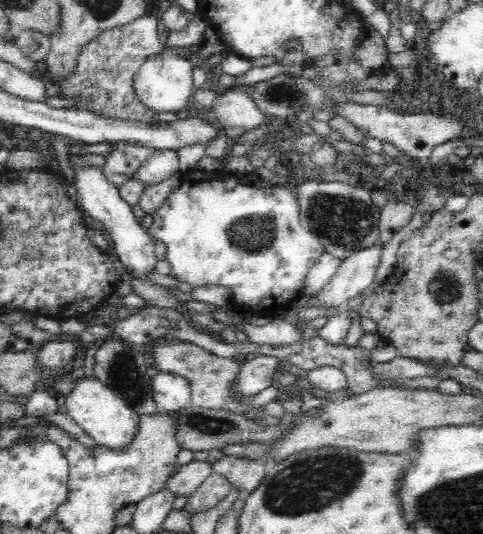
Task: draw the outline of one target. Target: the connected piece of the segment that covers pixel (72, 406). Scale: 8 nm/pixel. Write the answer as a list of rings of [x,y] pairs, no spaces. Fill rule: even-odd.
[[[96,377],[74,378],[75,387],[64,396],[67,413],[77,425],[87,432],[96,445],[111,449],[122,449],[132,443],[137,435],[139,415],[128,408],[103,382]]]

